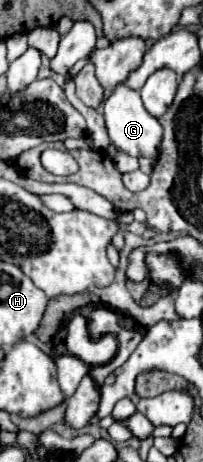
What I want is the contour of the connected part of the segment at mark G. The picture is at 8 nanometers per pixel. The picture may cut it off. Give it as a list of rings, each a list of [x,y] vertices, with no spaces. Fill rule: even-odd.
[[[126,83],[116,85],[116,89],[112,91],[112,95],[104,101],[104,123],[110,135],[110,141],[124,153],[140,157],[158,157],[158,147],[162,141],[162,125],[158,123],[156,117],[152,117],[140,99],[140,91],[130,89]]]

